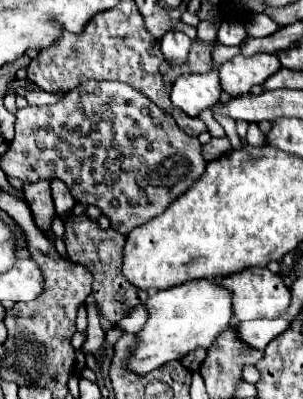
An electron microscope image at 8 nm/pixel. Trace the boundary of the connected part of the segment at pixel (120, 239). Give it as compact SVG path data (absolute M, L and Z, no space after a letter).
M85 214L65 218L65 246L71 260L81 262L93 274L93 292L91 296L97 302L99 314L111 324L121 322L137 304L145 304L147 292L131 286L121 274L121 256L125 246L125 236L115 230L101 230L97 222L89 220Z

